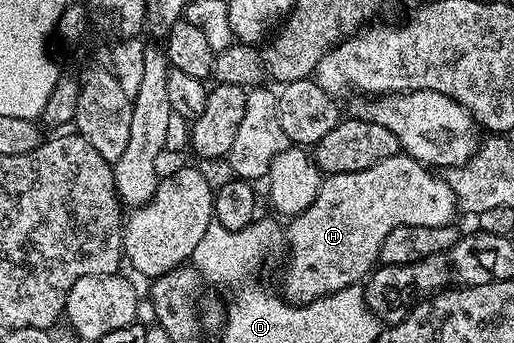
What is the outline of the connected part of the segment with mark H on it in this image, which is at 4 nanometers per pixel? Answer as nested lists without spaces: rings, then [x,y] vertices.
[[[406,154],[385,158],[385,162],[369,166],[369,170],[328,175],[322,181],[315,201],[302,213],[291,217],[294,223],[291,241],[295,259],[287,276],[288,295],[294,300],[305,300],[309,303],[337,290],[358,285],[366,281],[379,264],[381,246],[393,230],[409,226],[450,225],[455,212],[457,213],[457,201],[446,179],[432,171],[428,165],[420,164]]]

